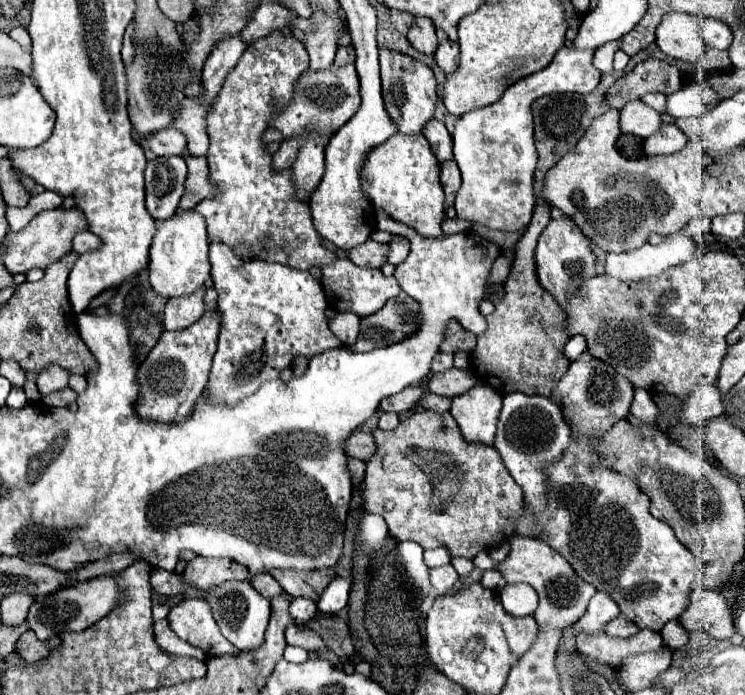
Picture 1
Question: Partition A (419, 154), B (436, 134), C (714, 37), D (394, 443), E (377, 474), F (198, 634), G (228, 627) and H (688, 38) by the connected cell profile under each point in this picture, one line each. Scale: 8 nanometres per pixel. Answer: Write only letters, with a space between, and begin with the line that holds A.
A
B
C
D E
F
G
H

